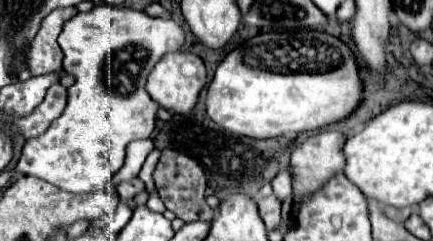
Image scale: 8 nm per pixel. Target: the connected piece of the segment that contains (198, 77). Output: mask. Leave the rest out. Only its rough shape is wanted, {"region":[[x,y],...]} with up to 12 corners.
{"region":[[167,53],[147,91],[163,109],[187,115],[207,83],[201,57]]}

